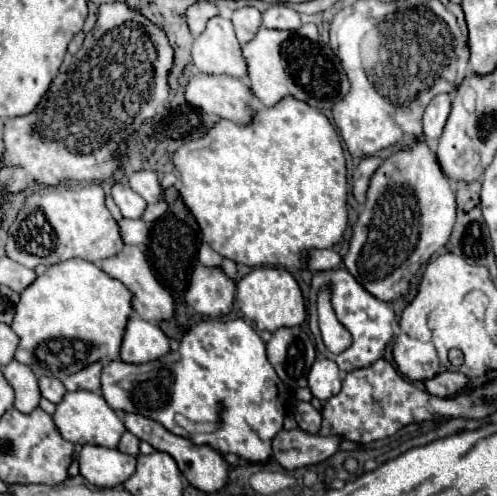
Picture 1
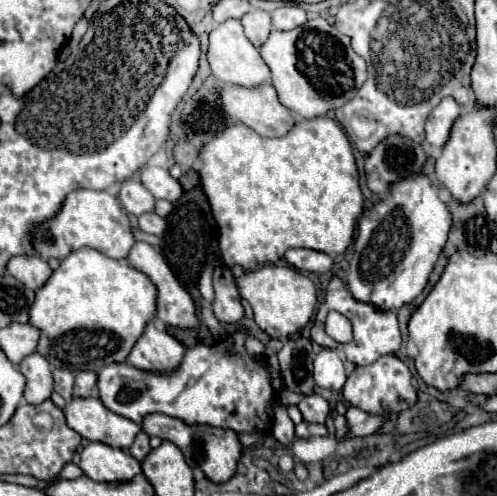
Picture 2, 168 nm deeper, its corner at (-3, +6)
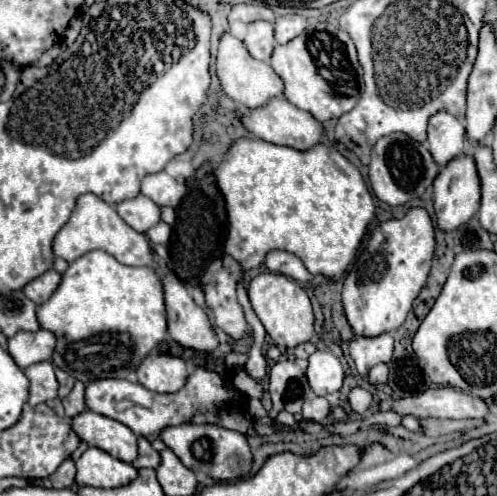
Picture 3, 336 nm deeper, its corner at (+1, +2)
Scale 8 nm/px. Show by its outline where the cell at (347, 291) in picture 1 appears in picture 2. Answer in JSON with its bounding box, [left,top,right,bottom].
[311,278,401,366]

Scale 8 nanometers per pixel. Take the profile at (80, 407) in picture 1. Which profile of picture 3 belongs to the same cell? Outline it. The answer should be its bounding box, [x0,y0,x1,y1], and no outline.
[71,410,137,462]

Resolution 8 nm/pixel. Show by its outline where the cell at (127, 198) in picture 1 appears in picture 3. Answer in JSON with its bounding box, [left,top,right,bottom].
[115,194,161,232]

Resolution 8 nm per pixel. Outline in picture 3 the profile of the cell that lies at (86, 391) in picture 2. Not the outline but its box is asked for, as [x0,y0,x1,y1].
[63,382,87,418]

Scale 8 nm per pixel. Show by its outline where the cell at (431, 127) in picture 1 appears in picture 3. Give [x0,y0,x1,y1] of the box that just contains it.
[427,112,465,166]

